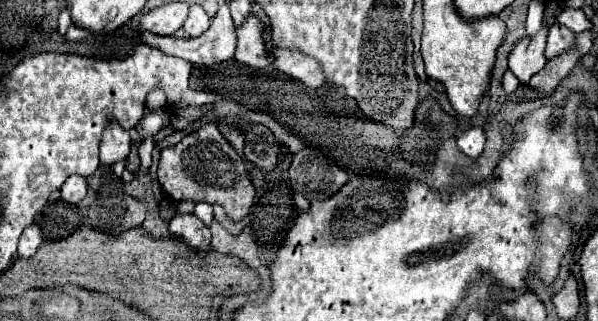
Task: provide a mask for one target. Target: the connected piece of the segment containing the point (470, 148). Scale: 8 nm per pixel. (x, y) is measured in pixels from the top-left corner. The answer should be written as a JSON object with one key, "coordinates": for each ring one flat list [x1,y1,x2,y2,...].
{"coordinates":[[477,127,465,131,465,133,461,133,461,135,457,137,457,147,459,147,467,157,471,157,473,161,479,159,481,151,483,151,483,145,485,145,485,133,483,133,483,129,477,129]]}

